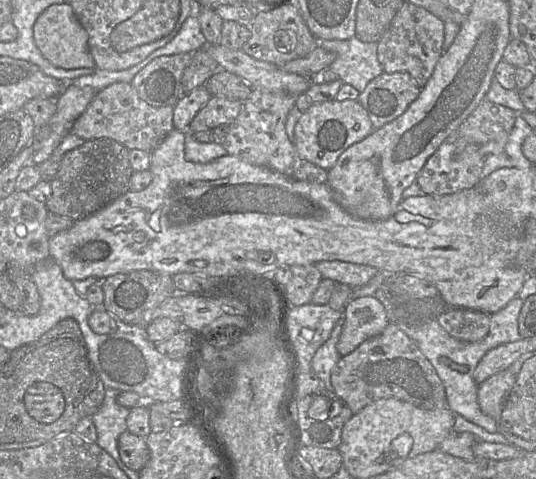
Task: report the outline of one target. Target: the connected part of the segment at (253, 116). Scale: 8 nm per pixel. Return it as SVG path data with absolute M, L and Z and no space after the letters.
M253 88L250 96L242 102L237 118L230 124L228 135L222 144L227 154L255 166L262 166L295 180L311 183L327 183L328 171L302 159L288 139L286 120L296 103L296 96Z

